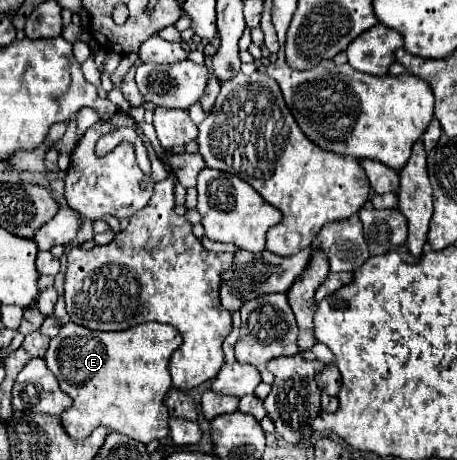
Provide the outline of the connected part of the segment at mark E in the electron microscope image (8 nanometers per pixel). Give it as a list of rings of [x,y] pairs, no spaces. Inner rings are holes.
[[[75,322],[61,326],[61,332],[55,338],[51,338],[45,362],[49,370],[57,376],[61,390],[73,398],[71,408],[67,408],[61,414],[65,432],[71,438],[87,438],[93,432],[93,428],[105,426],[143,444],[165,438],[169,434],[169,410],[165,410],[165,394],[171,390],[169,358],[181,346],[181,342],[183,338],[175,326],[159,322],[137,324],[123,332],[95,332]]]

